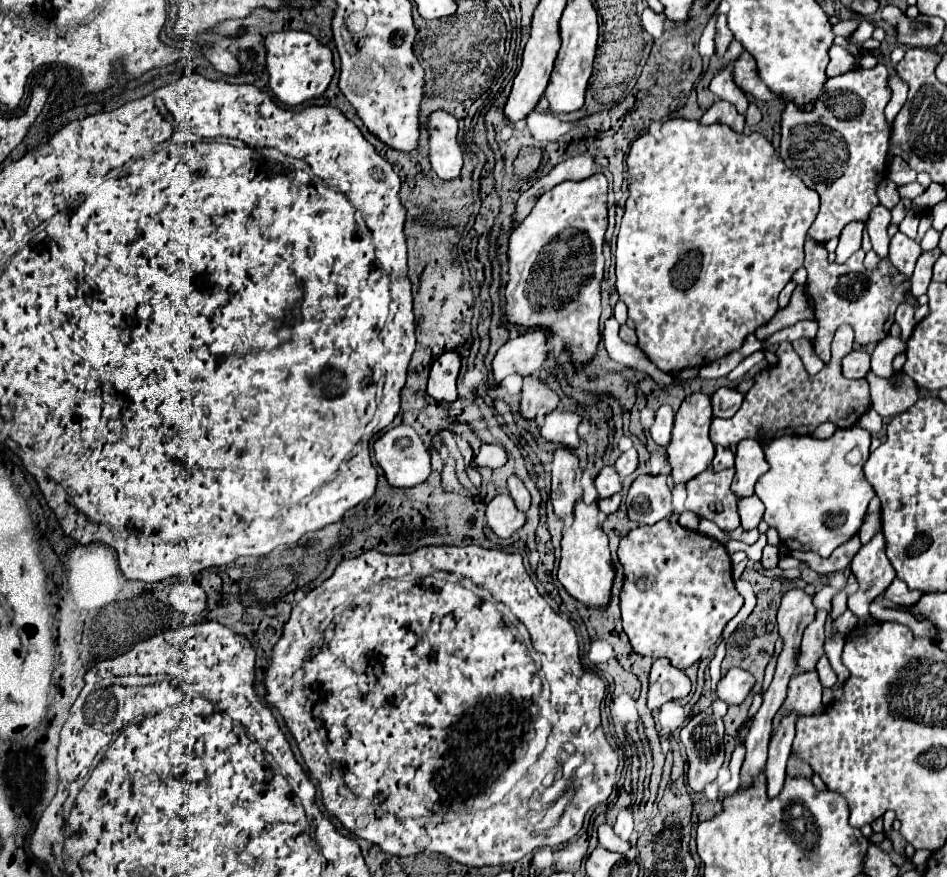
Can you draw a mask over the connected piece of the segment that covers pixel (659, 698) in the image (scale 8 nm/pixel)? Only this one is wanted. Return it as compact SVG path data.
M658 658L652 664L650 672L650 690L648 690L648 708L660 708L668 700L684 698L690 692L688 676L674 668L668 658Z

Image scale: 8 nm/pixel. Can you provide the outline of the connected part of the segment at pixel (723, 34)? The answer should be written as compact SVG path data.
M718 14L718 24L716 24L716 54L718 56L724 56L728 44L734 40L728 24L726 24L726 16L724 14Z

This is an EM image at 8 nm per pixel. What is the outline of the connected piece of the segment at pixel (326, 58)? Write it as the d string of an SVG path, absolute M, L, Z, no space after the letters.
M298 30L272 32L264 38L264 48L266 48L266 70L270 76L268 86L282 104L296 106L320 96L334 76L330 48L322 46L308 32Z

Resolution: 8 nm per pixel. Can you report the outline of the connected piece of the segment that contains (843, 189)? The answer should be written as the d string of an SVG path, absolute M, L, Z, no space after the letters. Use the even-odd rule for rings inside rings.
M878 63L870 70L850 70L830 78L824 94L816 100L810 112L786 106L782 114L782 144L780 154L788 168L804 180L806 186L820 194L820 212L808 236L826 242L840 236L848 222L864 222L870 210L878 204L876 186L886 176L886 154L890 126L884 118L884 108L890 102L888 70ZM818 124L830 130L818 130Z

